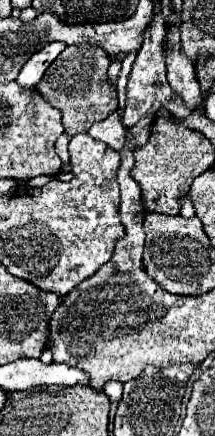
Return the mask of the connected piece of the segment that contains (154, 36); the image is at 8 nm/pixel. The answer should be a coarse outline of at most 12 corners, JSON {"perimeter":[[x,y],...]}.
{"perimeter":[[164,20],[148,24],[126,86],[122,124],[164,108],[194,112],[166,80]]}

